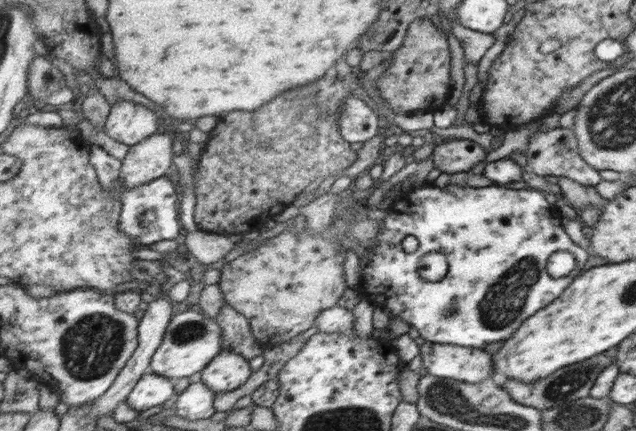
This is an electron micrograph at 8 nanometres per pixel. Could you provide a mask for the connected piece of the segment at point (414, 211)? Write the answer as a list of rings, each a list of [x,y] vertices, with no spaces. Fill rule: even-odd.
[[[425,184],[405,192],[400,200],[393,201],[383,221],[377,244],[367,258],[360,259],[359,275],[361,288],[359,297],[386,309],[389,316],[386,328],[374,330],[377,339],[388,339],[386,333],[392,330],[392,317],[399,317],[409,323],[428,342],[461,345],[480,348],[494,341],[505,342],[515,329],[536,311],[552,303],[579,276],[588,255],[576,247],[560,227],[560,217],[552,205],[544,201],[542,192],[532,191],[527,186],[492,185],[490,187],[462,187],[448,184],[442,188]],[[413,235],[418,241],[415,252],[406,253],[402,243]],[[437,251],[446,253],[450,269],[444,279],[431,282],[419,272],[422,257]],[[566,251],[574,256],[572,271],[554,279],[546,271],[549,255]]]

